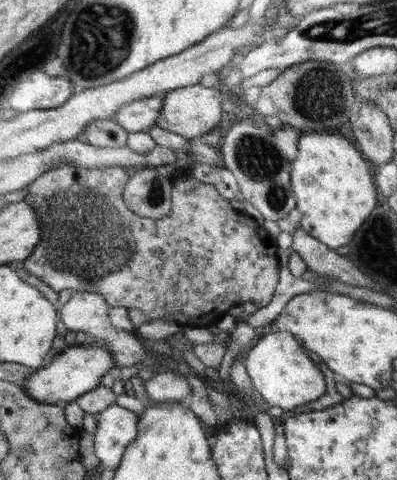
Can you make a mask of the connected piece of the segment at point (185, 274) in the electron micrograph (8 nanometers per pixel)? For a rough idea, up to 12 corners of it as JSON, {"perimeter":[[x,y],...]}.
{"perimeter":[[120,166],[30,185],[54,291],[209,326],[262,310],[278,244],[213,184],[172,175],[163,218]]}

